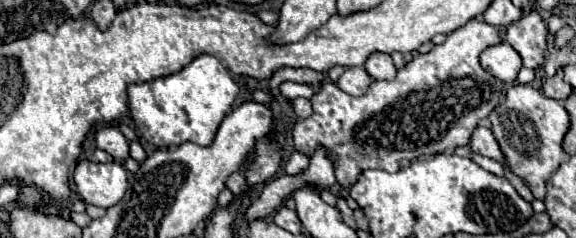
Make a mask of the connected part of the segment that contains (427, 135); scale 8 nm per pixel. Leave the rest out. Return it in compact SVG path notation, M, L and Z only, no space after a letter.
M471 20L465 26L453 30L441 46L435 46L427 54L417 54L405 68L397 72L395 80L373 82L369 90L359 98L349 96L333 82L323 84L323 88L311 98L313 114L305 120L297 120L293 128L295 150L311 158L317 148L325 148L335 164L337 182L343 188L349 188L367 168L397 172L399 160L403 158L417 160L421 156L443 154L457 146L467 146L479 120L487 118L489 112L499 104L503 84L495 76L485 72L479 64L479 54L499 42L501 40L497 28L491 28L491 24L483 24L481 20Z

